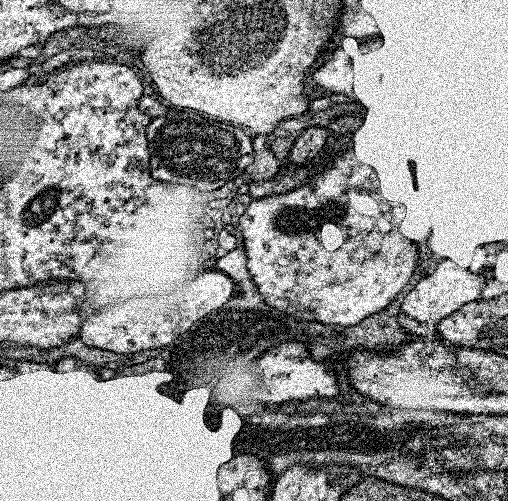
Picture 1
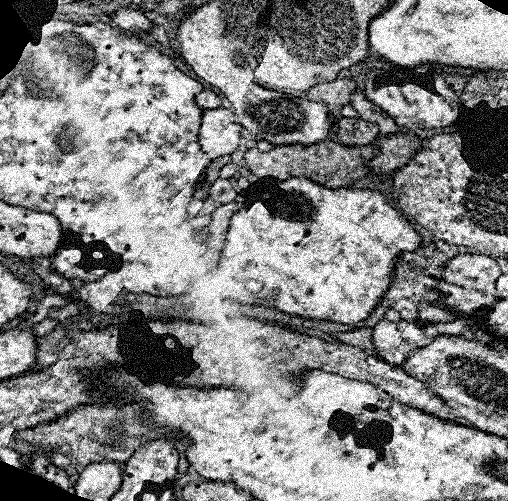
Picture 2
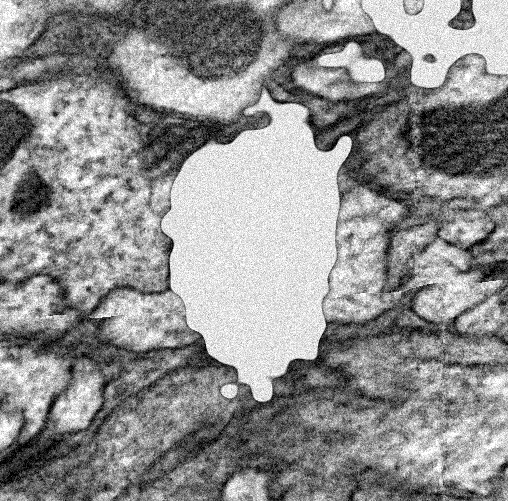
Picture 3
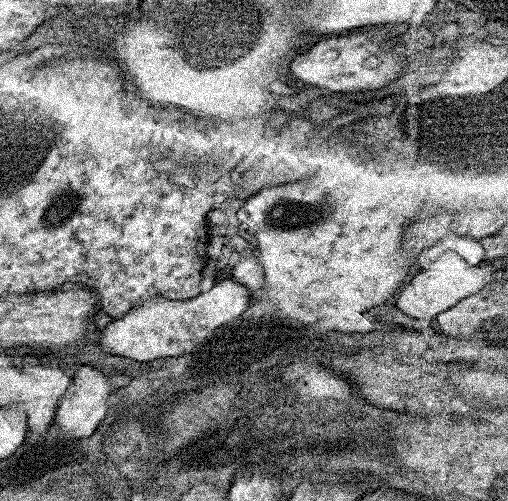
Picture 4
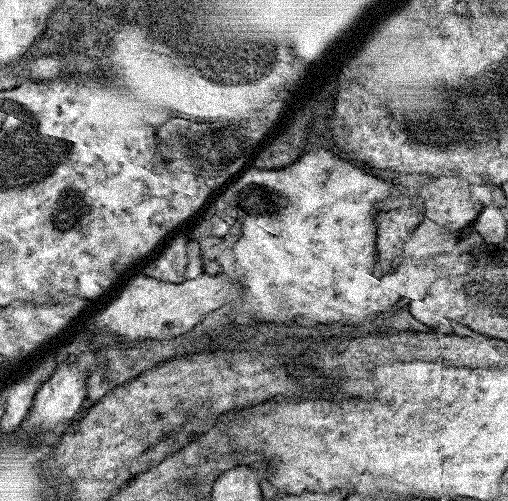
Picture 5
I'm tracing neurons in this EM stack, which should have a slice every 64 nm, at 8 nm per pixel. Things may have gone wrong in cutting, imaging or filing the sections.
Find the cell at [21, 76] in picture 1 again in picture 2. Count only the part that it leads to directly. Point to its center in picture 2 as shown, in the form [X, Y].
[127, 19]

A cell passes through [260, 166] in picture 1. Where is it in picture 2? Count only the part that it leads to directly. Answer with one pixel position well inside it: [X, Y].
[338, 95]

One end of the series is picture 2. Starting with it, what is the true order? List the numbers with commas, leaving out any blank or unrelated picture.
2, 5, 3, 4, 1

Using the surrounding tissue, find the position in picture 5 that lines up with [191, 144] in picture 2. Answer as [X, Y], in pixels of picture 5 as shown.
[159, 165]

